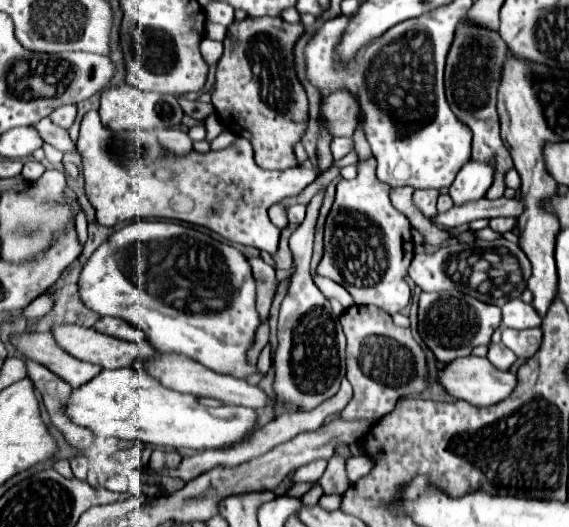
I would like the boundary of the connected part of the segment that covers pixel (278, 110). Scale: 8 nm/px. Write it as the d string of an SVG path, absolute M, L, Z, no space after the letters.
M244 18L242 22L232 22L224 40L224 54L218 62L216 84L212 90L214 110L226 130L236 136L244 136L254 146L254 160L260 168L286 170L294 166L292 146L300 140L308 122L308 100L302 84L294 74L292 46L298 36L304 34L302 24L288 24L282 18Z

